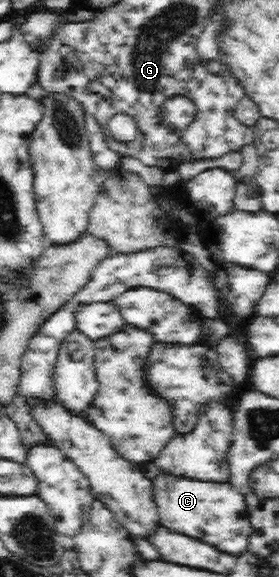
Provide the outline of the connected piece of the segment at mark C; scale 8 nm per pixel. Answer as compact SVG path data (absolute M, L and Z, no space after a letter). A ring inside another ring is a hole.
M159 474L155 478L155 502L159 508L159 520L165 528L177 534L187 534L191 538L197 538L201 542L209 542L215 548L241 556L249 548L249 538L253 536L253 522L249 514L247 500L241 492L233 490L231 484L213 484L213 482L201 482L201 480L179 480L173 476Z

